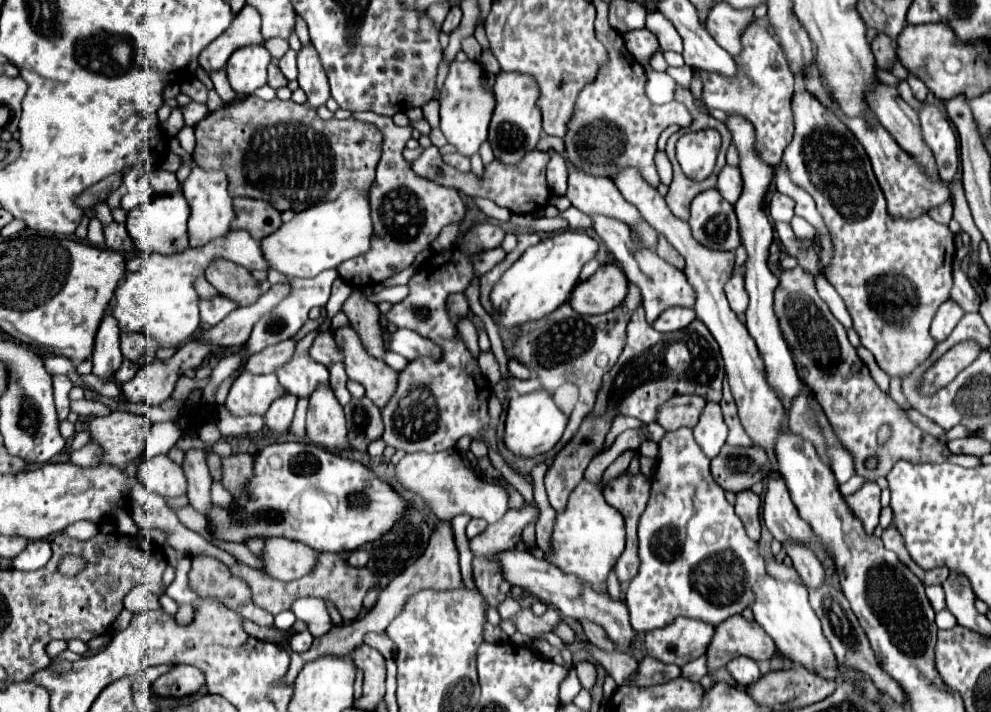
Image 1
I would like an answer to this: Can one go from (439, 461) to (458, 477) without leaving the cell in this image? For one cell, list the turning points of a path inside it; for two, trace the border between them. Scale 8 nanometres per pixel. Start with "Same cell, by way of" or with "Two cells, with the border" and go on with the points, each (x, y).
Same cell, by way of (447, 473)

